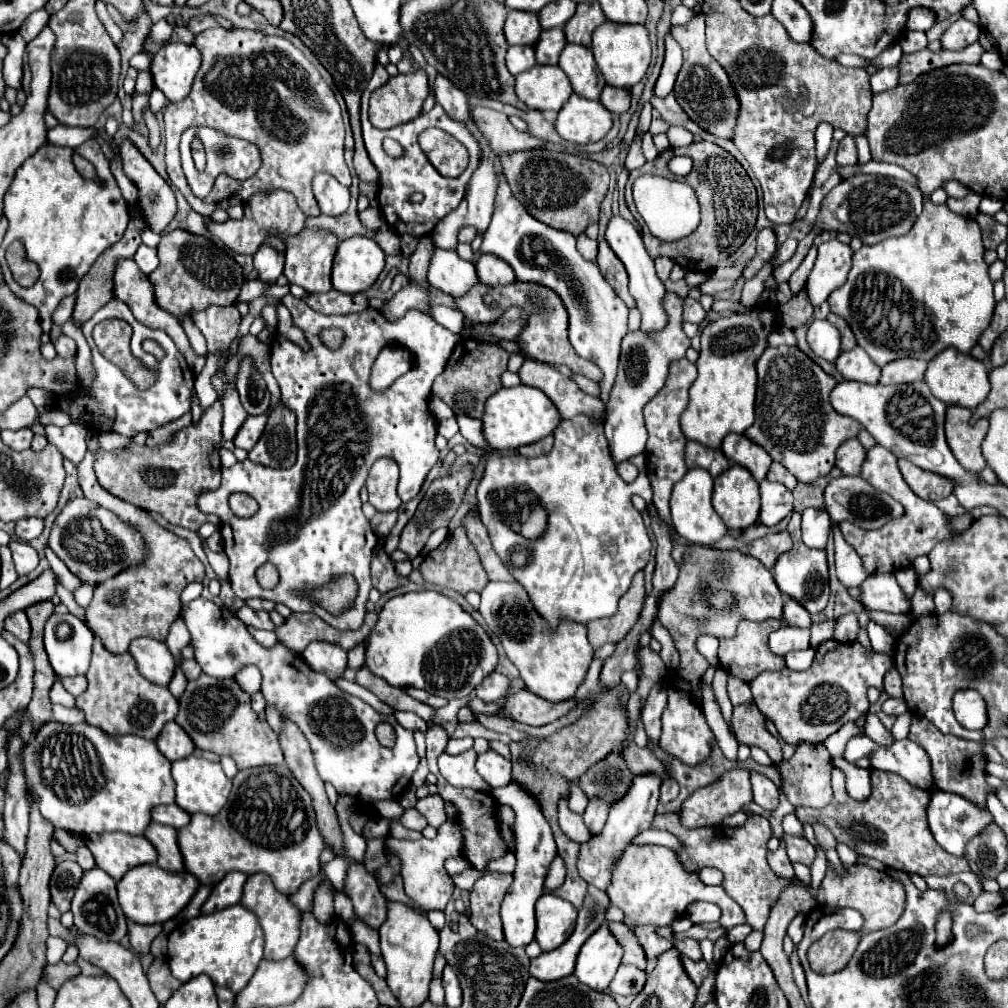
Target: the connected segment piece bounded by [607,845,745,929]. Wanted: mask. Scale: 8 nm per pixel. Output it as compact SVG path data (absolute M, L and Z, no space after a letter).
M629 845L621 857L621 861L615 865L615 871L613 871L613 879L611 879L611 885L607 887L607 895L611 899L611 905L617 905L623 913L625 913L625 919L623 923L631 929L635 929L637 925L663 925L667 927L673 919L679 919L687 905L693 903L693 901L709 901L709 903L715 903L721 907L721 927L723 929L731 929L735 925L741 925L745 923L745 915L743 915L743 909L723 891L721 885L705 885L699 875L691 875L683 863L677 859L677 855L667 849L667 847L659 847L659 845Z

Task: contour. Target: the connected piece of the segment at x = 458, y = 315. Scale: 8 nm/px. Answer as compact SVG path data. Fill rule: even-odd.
M433 305L429 309L429 313L433 315L433 319L437 323L441 323L443 327L447 327L453 333L461 333L463 329L463 319L465 315L459 309L451 309L451 307L443 307L443 305Z

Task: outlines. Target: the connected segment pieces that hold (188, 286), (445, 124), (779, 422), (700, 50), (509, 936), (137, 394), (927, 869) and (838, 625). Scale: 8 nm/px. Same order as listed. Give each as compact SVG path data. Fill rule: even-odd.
M173 229L161 237L157 247L159 267L149 275L155 287L155 299L159 307L175 317L189 317L191 311L203 311L211 305L233 305L245 283L243 267L231 259L221 247L201 235L193 235L183 229Z
M375 65L373 77L371 77L371 81L369 81L369 85L367 85L367 89L363 91L363 97L361 97L361 125L363 125L365 149L367 149L373 165L377 167L377 171L379 171L379 175L381 175L381 177L379 177L379 197L377 197L377 199L379 199L379 207L381 207L387 223L389 223L391 227L395 227L397 233L411 233L411 235L415 235L415 237L421 237L421 235L427 235L429 231L433 231L433 227L437 225L437 221L443 219L449 211L453 211L453 209L461 203L463 193L465 193L465 185L467 185L467 181L471 179L471 175L475 173L475 167L479 167L479 159L481 159L483 151L481 151L481 147L479 147L479 141L473 139L473 135L471 135L471 131L467 129L467 125L465 125L465 123L457 123L457 119L451 119L451 117L443 111L443 107L441 107L439 103L435 103L429 113L419 115L419 117L417 117L415 121L411 121L411 123L403 123L403 125L393 127L393 129L389 129L389 131L383 131L383 129L373 127L371 121L367 119L367 101L369 101L371 91L375 91L375 89L381 87L381 85L385 85L387 79L389 79L389 75L387 75L385 67L383 67L383 65ZM429 127L437 127L437 129L447 131L449 135L453 135L457 141L461 141L461 143L469 149L469 169L465 169L463 175L459 175L459 177L455 177L455 179L443 177L443 175L439 175L437 169L427 161L427 155L425 155L423 149L419 147L417 137L421 135L421 131L425 131L425 129L429 129ZM385 137L397 139L397 141L403 145L405 155L403 155L401 159L391 159L391 157L383 151L381 143L383 143ZM417 191L421 191L421 193L425 195L425 199L415 205L409 197L411 197L413 193L417 193Z
M767 347L763 355L757 361L757 373L759 373L759 385L757 385L757 403L755 403L755 423L745 431L745 437L763 447L773 461L783 463L795 477L797 481L811 483L817 477L823 477L831 471L835 463L835 451L837 447L855 437L861 425L845 415L839 415L831 403L829 403L829 393L837 385L837 381L827 375L819 365L815 365L805 353L801 353L797 347Z
M697 13L689 23L671 27L671 33L683 49L683 67L673 89L677 103L701 129L715 137L733 139L735 123L739 117L739 99L735 99L735 87L731 87L729 75L715 59L711 59L705 47L705 15Z
M509 783L507 787L499 787L493 789L491 795L495 797L495 801L499 805L511 805L511 809L515 811L515 823L513 823L513 831L515 831L515 857L517 857L517 865L515 865L515 873L513 873L513 885L509 887L507 895L503 897L501 903L501 921L503 921L503 933L505 933L505 941L511 943L511 947L525 947L533 941L533 933L535 933L535 901L543 895L543 879L547 875L547 867L553 861L557 847L551 835L551 827L547 819L543 819L543 811L541 807L535 803L533 795L529 791L523 791L523 787L519 787L519 783Z
M113 299L111 303L107 303L105 307L101 307L85 325L83 325L83 335L87 339L87 343L91 345L93 349L93 365L95 365L95 371L97 371L97 377L95 377L95 383L91 389L85 389L85 387L79 387L79 391L75 391L71 397L61 397L57 407L69 411L73 415L73 421L85 421L85 423L95 423L97 421L97 409L105 411L111 419L113 419L113 431L115 433L121 433L125 437L135 437L139 431L151 431L159 425L165 425L177 417L181 417L183 413L189 411L191 407L191 389L193 389L193 381L195 381L195 375L191 371L191 367L187 367L187 361L183 359L183 355L179 353L179 349L175 347L173 339L165 333L165 331L153 331L149 327L145 327L143 323L139 323L131 309L127 307L127 303L119 301L119 299ZM109 317L115 317L115 319L125 319L131 327L133 327L133 337L131 337L131 351L135 357L139 357L147 367L151 369L157 369L159 371L159 379L157 383L147 389L147 391L139 391L111 361L107 361L99 349L95 347L93 343L93 337L91 337L91 331L93 327L103 321L103 319L109 319ZM145 339L153 339L157 341L163 351L165 351L165 357L159 361L155 359L151 353L143 351L143 341Z
M834 768L831 773L833 799L823 811L815 811L811 807L799 807L811 811L811 821L801 823L823 823L837 839L837 843L849 845L857 855L873 857L883 865L909 873L909 875L955 875L961 871L971 871L967 859L959 859L955 855L947 855L943 847L937 845L929 827L927 827L927 803L929 793L909 785L899 775L869 769L871 773L871 795L863 801L855 801L847 795L845 789L845 773Z
M853 613L841 615L839 619L835 619L835 631L833 631L833 639L839 643L847 643L847 641L855 641L857 639L857 631L859 631L859 621Z

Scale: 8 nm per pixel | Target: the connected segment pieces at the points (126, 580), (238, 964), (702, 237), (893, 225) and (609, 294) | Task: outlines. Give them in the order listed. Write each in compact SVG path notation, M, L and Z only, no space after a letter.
M87 450L85 459L79 465L79 485L83 489L83 495L95 501L97 505L113 511L123 521L137 525L137 529L145 535L145 543L149 549L149 557L143 565L125 569L123 573L99 583L93 601L87 607L87 625L101 637L107 651L125 653L129 641L135 637L153 637L157 641L165 641L171 623L177 619L181 611L181 591L191 581L203 581L203 563L195 557L185 539L157 525L153 519L149 519L149 515L143 509L127 501L115 499L115 495L103 491L93 473L95 459L90 453Z
M233 905L223 911L199 915L169 933L167 957L173 977L189 981L197 975L209 975L213 983L239 993L255 973L263 959L263 931L257 917L243 905Z
M699 141L691 143L689 147L691 147L693 169L687 177L681 177L681 181L691 185L693 191L699 195L699 205L701 205L699 227L691 235L667 243L651 235L645 221L641 221L641 237L651 259L665 255L687 271L709 273L717 267L721 259L733 255L743 245L747 235L753 231L757 221L757 191L747 171L741 167L741 163L719 145L709 141Z
M855 175L843 179L823 199L823 207L815 223L815 227L821 229L813 229L813 233L819 235L821 231L841 231L849 233L851 237L859 237L865 245L875 245L887 237L905 235L915 223L915 219L921 215L921 207L921 191L907 181L887 175Z
M497 167L499 187L495 195L495 211L491 225L483 235L481 253L493 253L505 263L509 263L517 275L517 281L541 283L559 293L569 313L569 341L583 359L593 361L603 371L599 387L603 391L601 399L607 401L617 375L621 339L627 333L627 305L601 277L597 263L585 261L579 255L579 251L575 249L575 237L571 233L551 229L533 219L515 199L509 183L501 173L503 171Z

